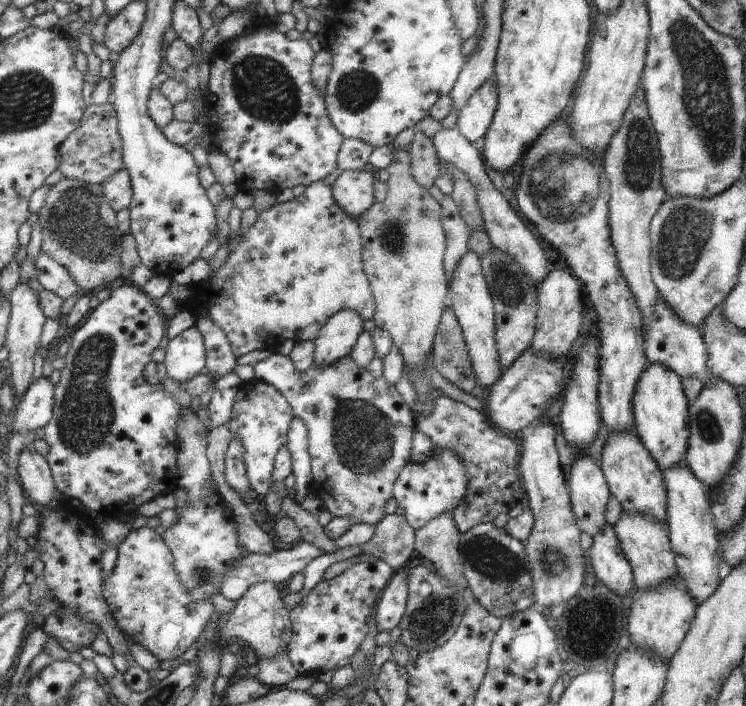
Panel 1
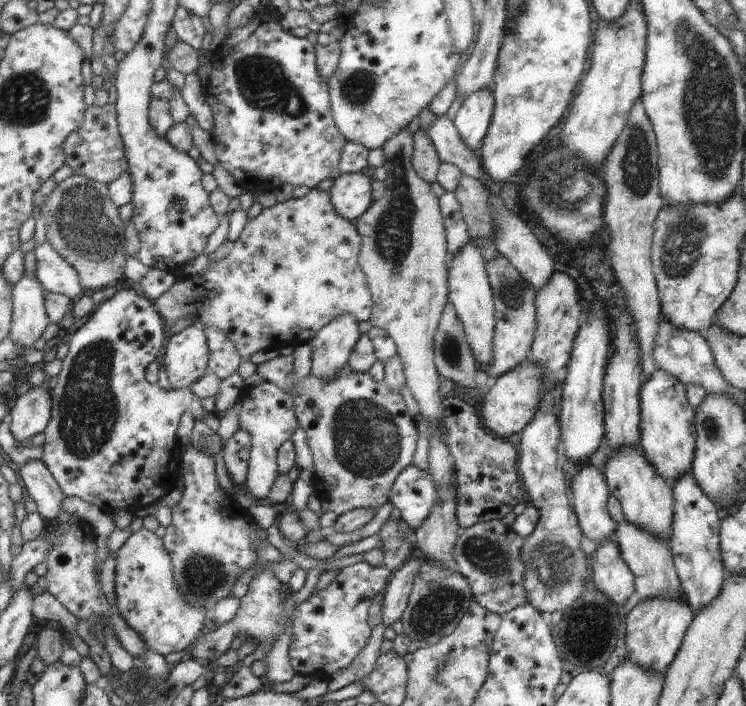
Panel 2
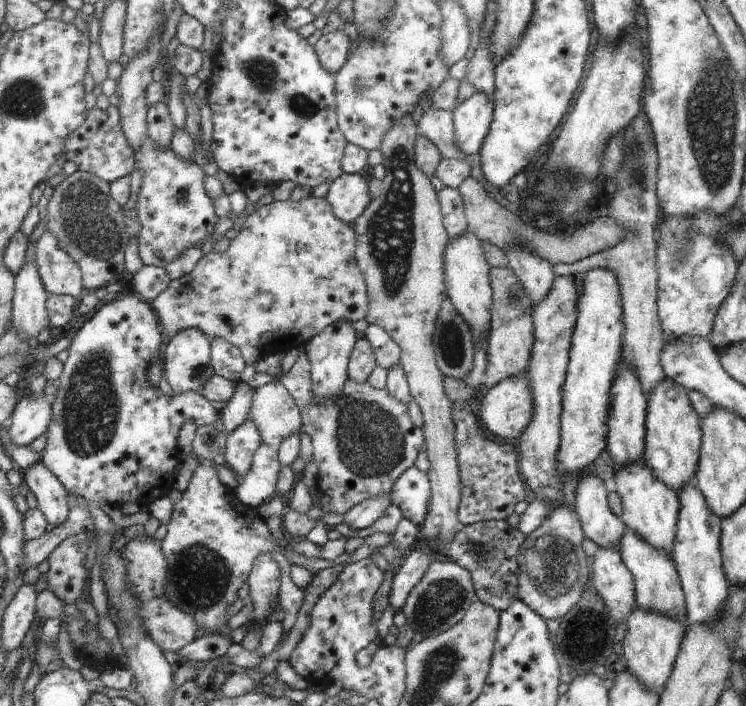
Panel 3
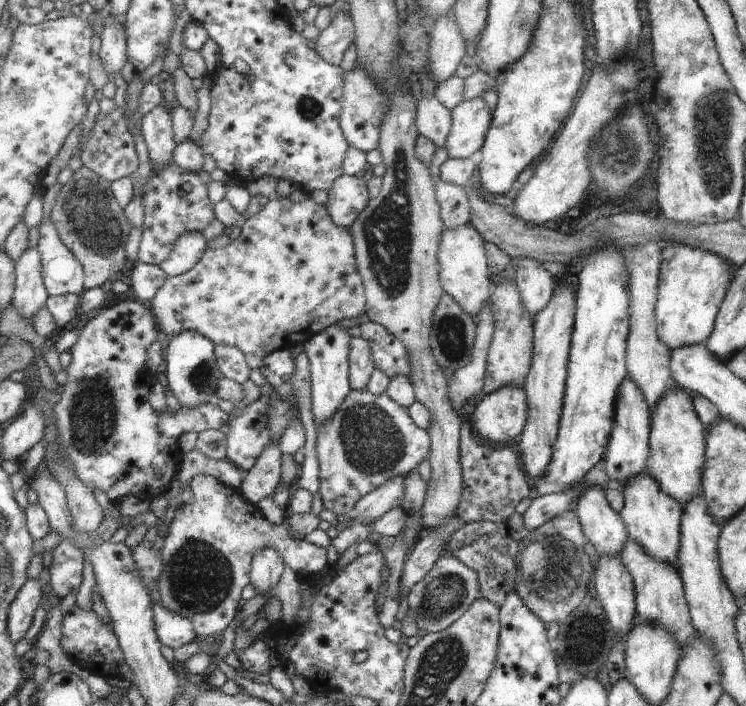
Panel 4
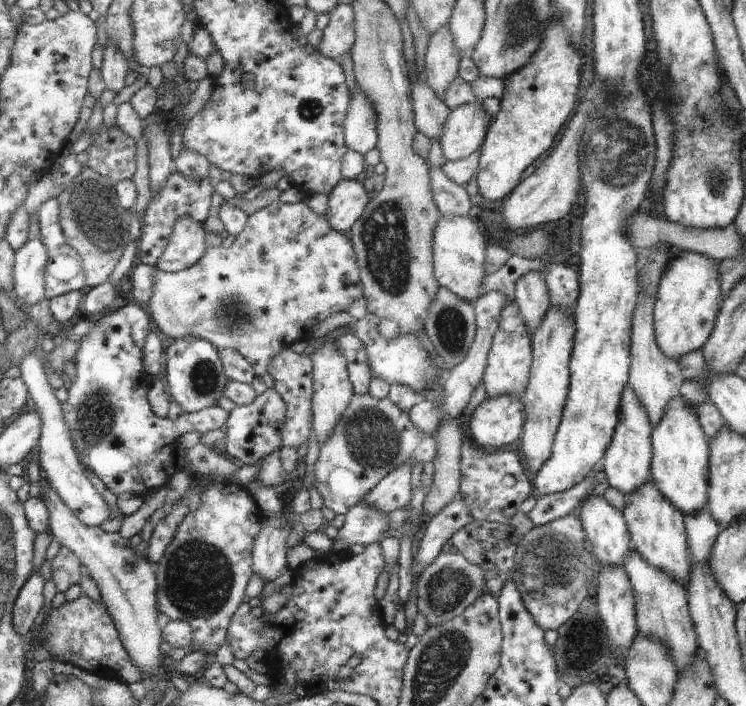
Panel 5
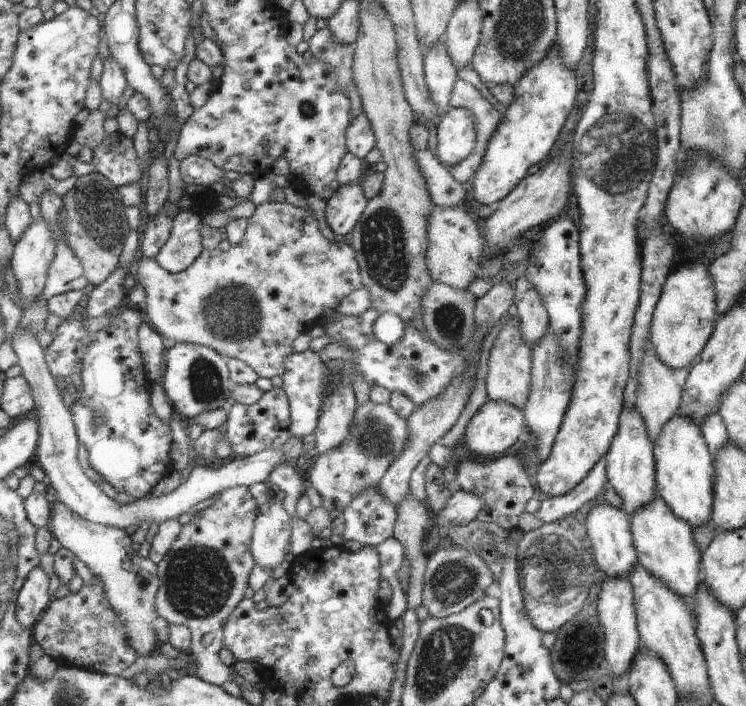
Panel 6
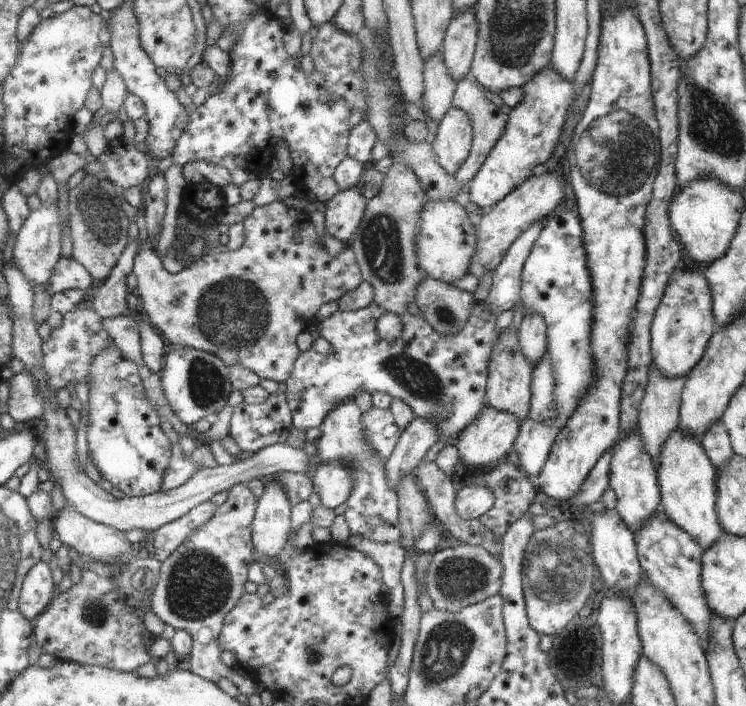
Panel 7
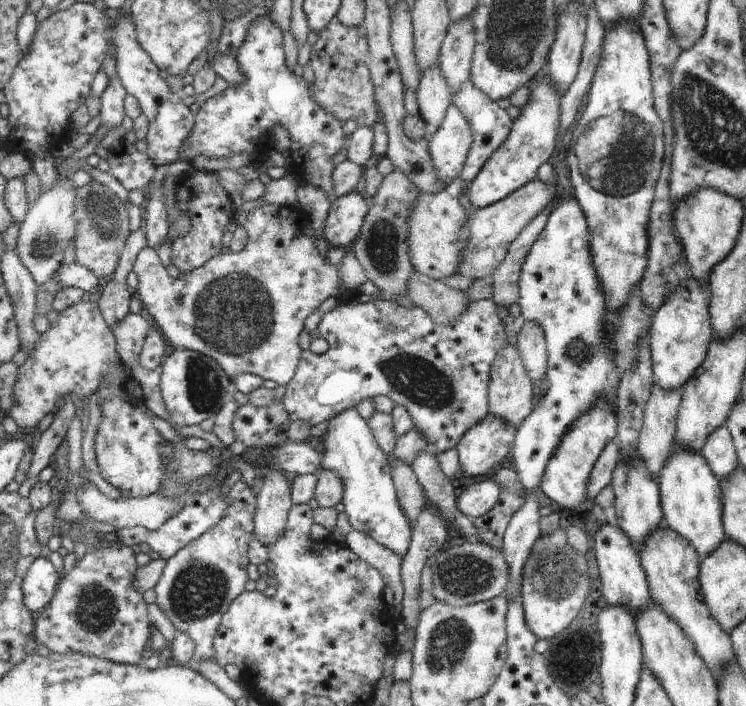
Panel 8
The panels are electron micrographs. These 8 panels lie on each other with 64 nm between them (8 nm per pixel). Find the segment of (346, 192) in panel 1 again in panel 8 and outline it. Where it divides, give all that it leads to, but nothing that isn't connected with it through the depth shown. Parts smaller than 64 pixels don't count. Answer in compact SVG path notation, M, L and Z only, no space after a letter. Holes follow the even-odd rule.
M360 190L333 198L324 238L331 248L352 249L369 210L369 198Z

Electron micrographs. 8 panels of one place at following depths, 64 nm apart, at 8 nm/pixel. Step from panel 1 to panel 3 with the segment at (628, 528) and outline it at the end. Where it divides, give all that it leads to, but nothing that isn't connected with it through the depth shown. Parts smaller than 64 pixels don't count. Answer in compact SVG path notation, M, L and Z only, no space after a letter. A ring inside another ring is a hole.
M627 528L624 529L617 552L621 563L633 578L634 608L680 621L687 628L689 622L685 615L686 607L684 606L683 592L669 555L650 548Z

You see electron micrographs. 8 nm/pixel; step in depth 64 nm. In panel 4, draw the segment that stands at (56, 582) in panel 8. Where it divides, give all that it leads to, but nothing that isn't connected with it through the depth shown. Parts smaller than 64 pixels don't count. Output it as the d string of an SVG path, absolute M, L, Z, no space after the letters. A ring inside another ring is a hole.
M29 580L23 588L13 604L11 604L8 614L8 629L11 640L19 642L25 638L27 630L31 628L33 620L35 620L35 612L41 604L43 598L43 585L39 580Z

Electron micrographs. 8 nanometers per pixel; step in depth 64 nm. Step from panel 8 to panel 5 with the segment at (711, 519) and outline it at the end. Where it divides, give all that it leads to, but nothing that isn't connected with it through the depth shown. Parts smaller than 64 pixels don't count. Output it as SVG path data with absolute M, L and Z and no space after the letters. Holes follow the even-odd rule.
M677 396L665 410L657 426L650 434L651 460L649 460L650 482L671 502L671 506L683 516L695 514L707 502L707 458L709 447L705 434L699 426L694 409Z

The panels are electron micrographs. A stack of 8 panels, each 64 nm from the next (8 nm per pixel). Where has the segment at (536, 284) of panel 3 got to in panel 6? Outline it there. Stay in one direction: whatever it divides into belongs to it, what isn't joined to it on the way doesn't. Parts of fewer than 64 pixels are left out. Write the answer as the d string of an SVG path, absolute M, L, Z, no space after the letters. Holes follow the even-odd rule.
M524 275L516 280L514 287L517 300L515 306L521 320L521 336L524 337L525 344L529 344L529 348L533 349L545 334L548 324L547 312L541 304L539 294L531 288Z

